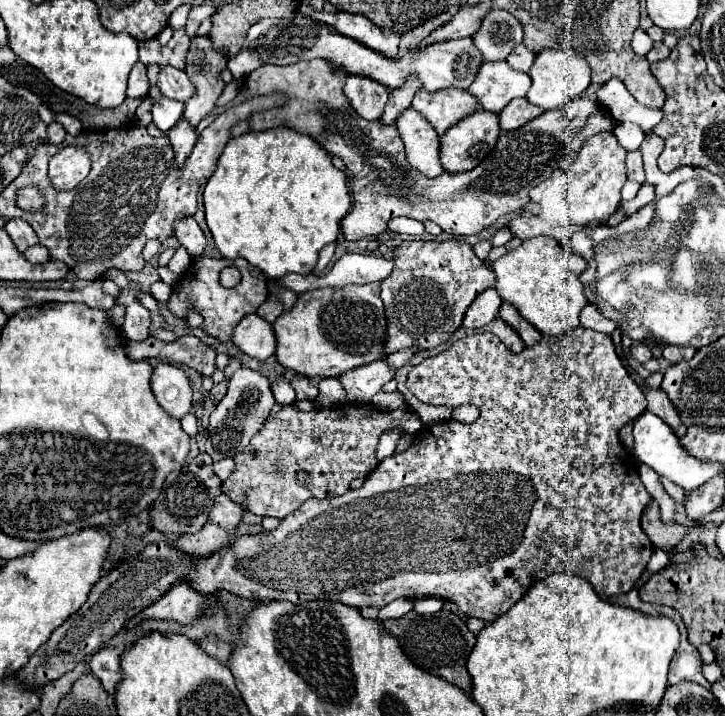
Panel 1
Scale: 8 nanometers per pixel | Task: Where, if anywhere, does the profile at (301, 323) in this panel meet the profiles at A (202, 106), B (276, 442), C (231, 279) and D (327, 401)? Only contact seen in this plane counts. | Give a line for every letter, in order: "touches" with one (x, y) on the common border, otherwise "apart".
A: apart
B: apart
C: apart
D: touches (327, 377)

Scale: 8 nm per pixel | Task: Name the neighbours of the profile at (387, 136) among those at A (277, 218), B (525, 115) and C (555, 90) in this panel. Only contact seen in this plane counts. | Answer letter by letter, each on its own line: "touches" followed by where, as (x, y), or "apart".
A: touches (296, 131)
B: touches (524, 124)
C: touches (563, 105)

